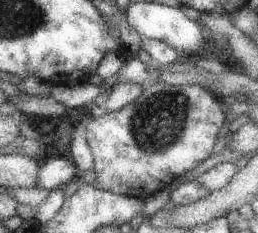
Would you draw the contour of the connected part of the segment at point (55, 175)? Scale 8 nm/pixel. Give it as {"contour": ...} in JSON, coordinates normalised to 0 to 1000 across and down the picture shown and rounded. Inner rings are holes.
{"contour":[[[260,657],[186,665],[155,695],[140,734],[140,811],[209,811],[252,803],[291,755],[310,755]]]}

